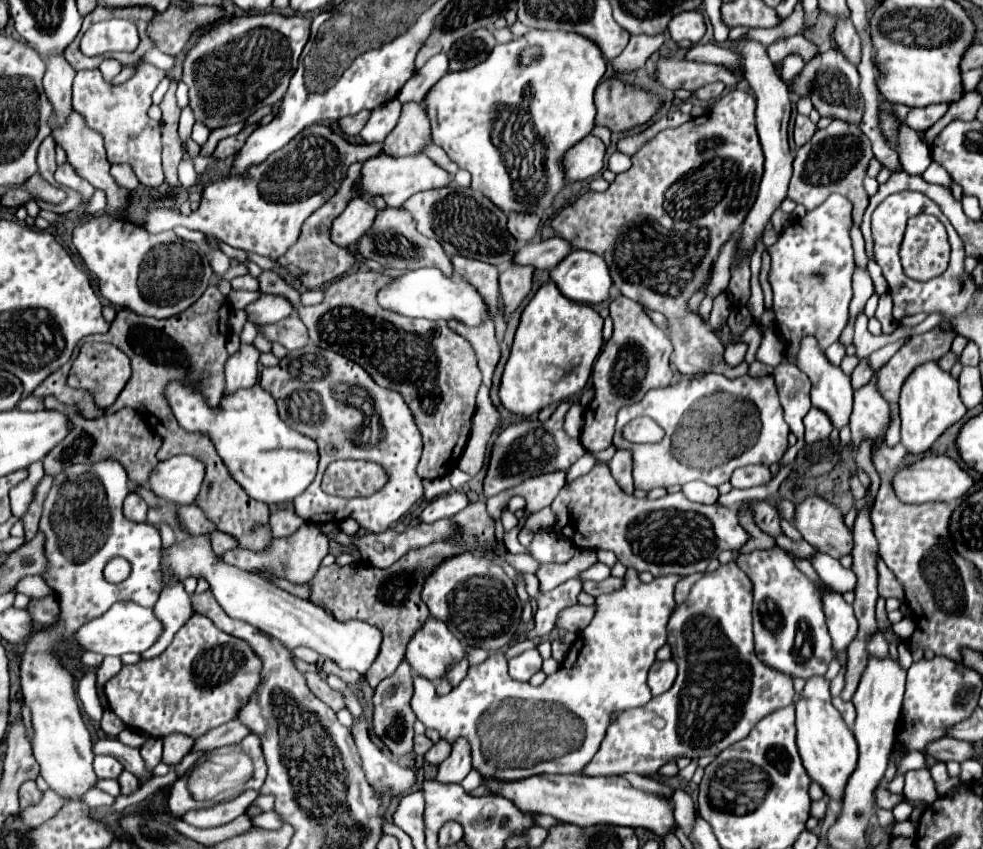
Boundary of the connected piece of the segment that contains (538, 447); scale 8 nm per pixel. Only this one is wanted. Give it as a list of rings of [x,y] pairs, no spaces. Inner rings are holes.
[[[561,402],[553,416],[541,426],[509,426],[497,436],[491,450],[487,476],[483,480],[485,498],[491,498],[501,490],[513,488],[515,484],[521,484],[523,480],[539,476],[543,472],[567,472],[571,464],[575,464],[585,454],[585,448],[579,444],[579,440],[569,438],[563,430],[563,416],[569,410],[569,406],[571,402]]]

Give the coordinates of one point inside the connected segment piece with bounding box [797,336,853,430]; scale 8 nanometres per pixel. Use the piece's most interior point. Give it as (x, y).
(832, 393)

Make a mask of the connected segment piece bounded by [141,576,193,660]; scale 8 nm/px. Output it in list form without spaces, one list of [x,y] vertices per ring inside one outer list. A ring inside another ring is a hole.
[[[169,576],[165,580],[165,588],[163,588],[153,612],[163,622],[165,630],[163,630],[161,638],[147,652],[141,654],[141,660],[151,660],[151,658],[159,656],[161,652],[165,652],[165,648],[171,644],[175,632],[189,620],[189,616],[193,612],[189,594],[185,592],[185,588],[179,580],[175,580],[173,576]]]

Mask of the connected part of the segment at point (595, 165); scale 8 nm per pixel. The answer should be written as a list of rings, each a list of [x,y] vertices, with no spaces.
[[[589,134],[581,142],[577,142],[571,150],[567,150],[565,158],[567,162],[563,166],[565,166],[567,180],[593,178],[603,168],[605,144],[601,138]]]

